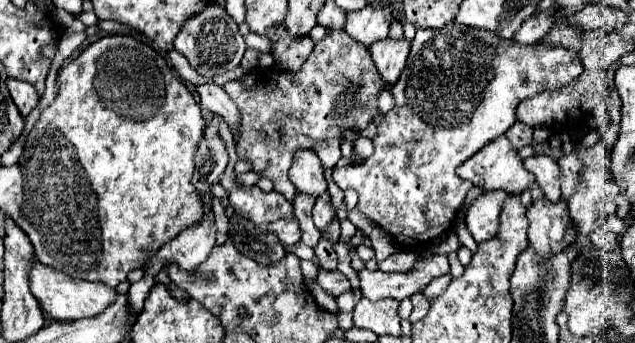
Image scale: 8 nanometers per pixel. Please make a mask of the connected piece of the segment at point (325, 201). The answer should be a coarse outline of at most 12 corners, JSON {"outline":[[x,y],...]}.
{"outline":[[329,193],[317,199],[313,207],[315,225],[323,231],[335,215]]}

